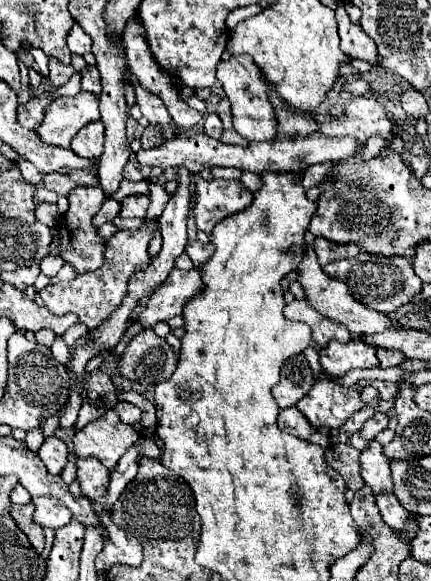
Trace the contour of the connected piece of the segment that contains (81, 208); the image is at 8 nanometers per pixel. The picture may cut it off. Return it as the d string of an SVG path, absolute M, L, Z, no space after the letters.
M78 186L68 194L70 208L66 216L60 220L60 252L66 262L70 262L76 272L84 270L96 270L102 264L102 250L106 247L106 241L96 236L96 228L92 226L92 216L100 210L104 202L104 192L98 186Z

